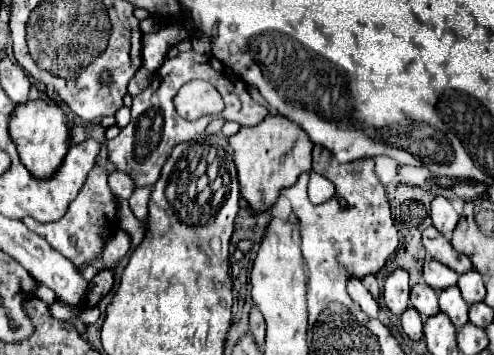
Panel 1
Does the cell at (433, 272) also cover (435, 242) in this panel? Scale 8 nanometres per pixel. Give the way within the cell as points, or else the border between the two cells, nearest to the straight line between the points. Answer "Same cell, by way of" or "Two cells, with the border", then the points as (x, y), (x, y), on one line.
Two cells, with the border (428, 258), (441, 262), (443, 265), (448, 266), (448, 268), (455, 270), (459, 275)

